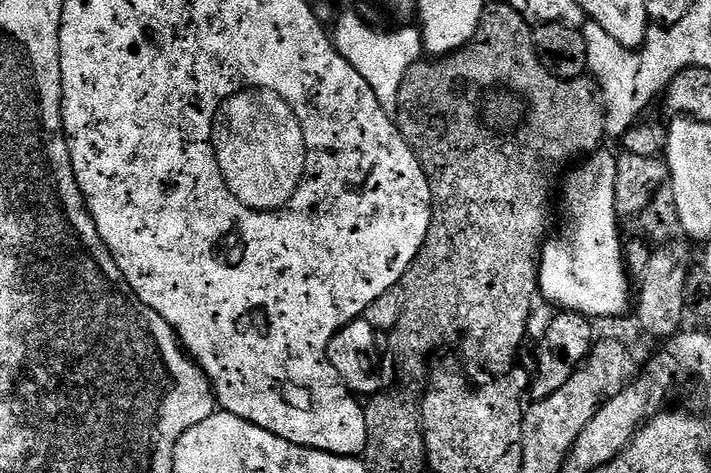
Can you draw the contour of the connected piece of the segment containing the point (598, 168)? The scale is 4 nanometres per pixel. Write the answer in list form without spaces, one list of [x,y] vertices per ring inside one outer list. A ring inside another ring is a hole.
[[[597,150],[587,158],[581,159],[563,177],[563,180],[565,179],[564,208],[572,217],[568,220],[568,228],[562,229],[556,237],[553,235],[551,238],[545,239],[538,261],[539,295],[545,296],[549,300],[545,301],[557,309],[581,312],[589,318],[620,316],[627,308],[628,311],[630,308],[626,280],[628,272],[624,267],[622,228],[616,219],[616,156],[604,151]]]

